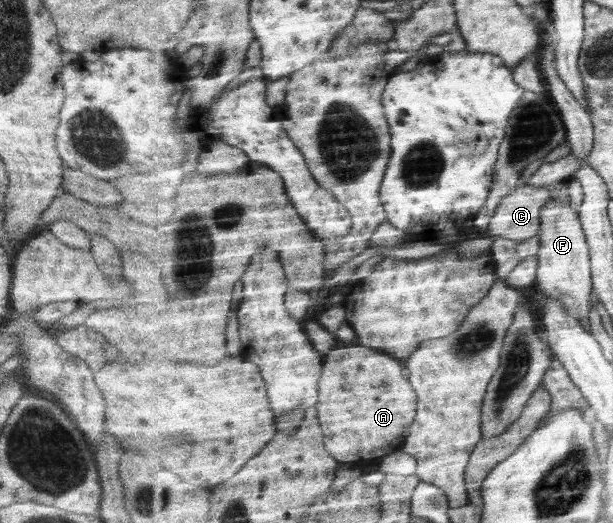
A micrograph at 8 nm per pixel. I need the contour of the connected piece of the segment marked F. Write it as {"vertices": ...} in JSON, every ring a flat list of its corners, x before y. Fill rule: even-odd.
{"vertices":[[555,196,543,212,542,227,542,248,538,255,541,267,535,287,545,292,547,296,559,300,571,317,590,318,595,308,594,272,590,241,587,238,580,211,571,206,570,199,565,200,561,196]]}

